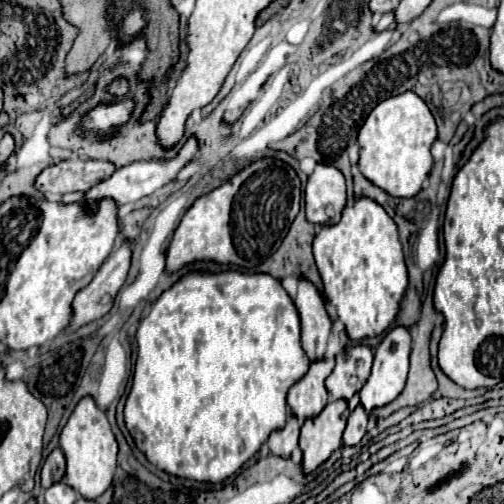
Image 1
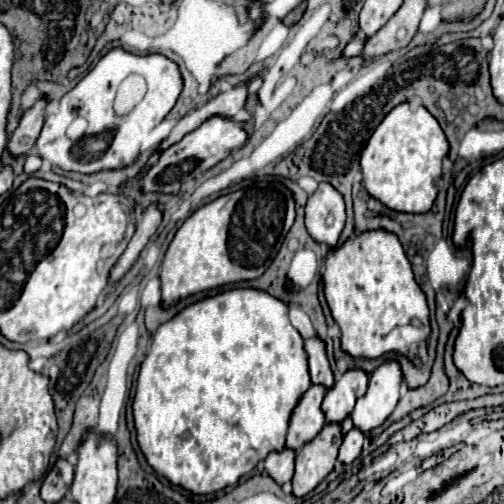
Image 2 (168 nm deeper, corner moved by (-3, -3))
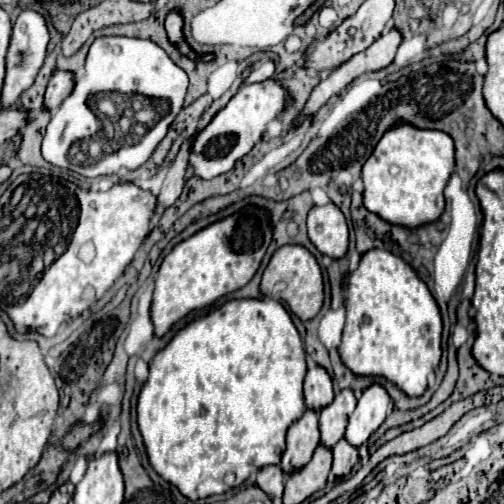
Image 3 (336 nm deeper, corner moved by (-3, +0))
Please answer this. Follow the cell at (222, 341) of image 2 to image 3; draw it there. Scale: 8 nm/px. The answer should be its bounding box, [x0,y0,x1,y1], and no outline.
[138,298,306,500]

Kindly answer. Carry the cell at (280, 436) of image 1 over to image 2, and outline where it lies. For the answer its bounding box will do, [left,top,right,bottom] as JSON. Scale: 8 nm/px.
[264,451,294,485]

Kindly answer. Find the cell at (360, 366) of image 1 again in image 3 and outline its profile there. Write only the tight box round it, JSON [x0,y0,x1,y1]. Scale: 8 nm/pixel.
[320,388,356,448]

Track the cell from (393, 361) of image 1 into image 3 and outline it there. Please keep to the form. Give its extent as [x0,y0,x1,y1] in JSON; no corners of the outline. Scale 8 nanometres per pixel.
[346,384,392,446]

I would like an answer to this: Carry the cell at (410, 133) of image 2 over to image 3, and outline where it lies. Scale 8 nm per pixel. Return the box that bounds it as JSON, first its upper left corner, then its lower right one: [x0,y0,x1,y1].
[362,122,454,228]

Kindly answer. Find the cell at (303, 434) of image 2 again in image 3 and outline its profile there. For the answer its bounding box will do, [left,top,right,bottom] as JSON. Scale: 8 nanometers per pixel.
[282,408,320,474]

